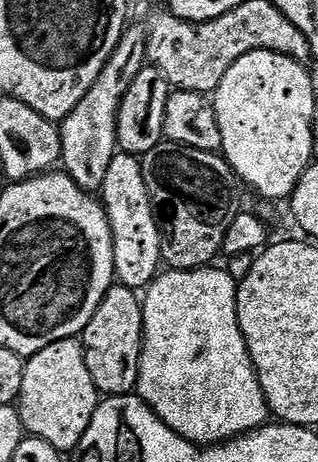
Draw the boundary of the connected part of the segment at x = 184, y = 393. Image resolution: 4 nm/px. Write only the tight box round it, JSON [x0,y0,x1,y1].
[136,268,270,446]

